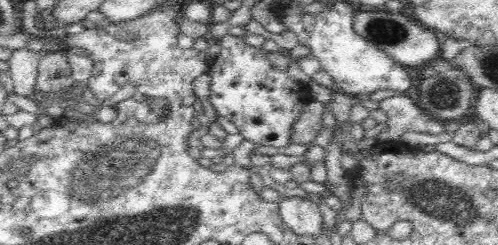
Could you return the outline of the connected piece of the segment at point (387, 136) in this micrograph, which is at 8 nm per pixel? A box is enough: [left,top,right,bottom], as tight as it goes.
[378,95,443,143]

